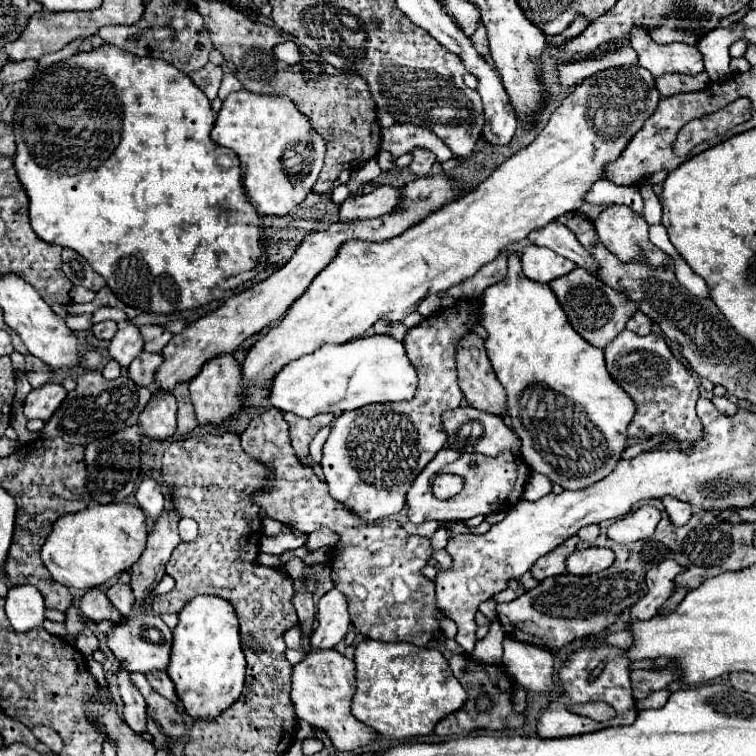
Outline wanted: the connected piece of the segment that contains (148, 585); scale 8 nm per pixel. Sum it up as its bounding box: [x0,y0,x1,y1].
[129,506,181,610]

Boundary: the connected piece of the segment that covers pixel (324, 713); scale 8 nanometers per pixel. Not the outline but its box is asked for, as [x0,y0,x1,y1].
[291,650,377,752]

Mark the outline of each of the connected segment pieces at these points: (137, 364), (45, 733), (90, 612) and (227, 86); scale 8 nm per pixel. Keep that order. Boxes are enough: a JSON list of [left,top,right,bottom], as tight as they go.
[[127,352,163,386],[33,726,63,754],[79,588,123,622],[219,72,241,100]]

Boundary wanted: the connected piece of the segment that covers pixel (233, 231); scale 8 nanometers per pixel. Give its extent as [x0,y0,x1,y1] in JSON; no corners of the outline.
[13,44,265,314]

